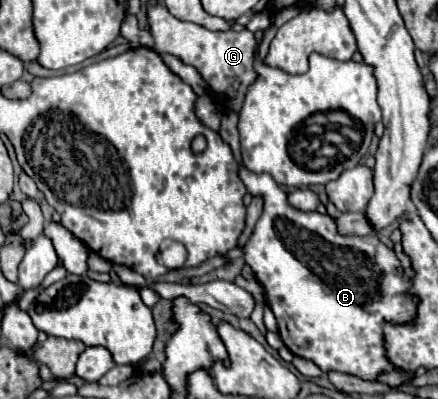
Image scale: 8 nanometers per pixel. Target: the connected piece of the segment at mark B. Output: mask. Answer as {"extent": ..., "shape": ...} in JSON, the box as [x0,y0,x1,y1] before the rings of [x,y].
{"extent":[238,166,418,380],"shape":[[[242,166],[242,168],[238,170],[238,176],[240,176],[240,180],[244,182],[244,186],[248,188],[248,192],[250,192],[252,196],[262,196],[262,198],[264,198],[264,212],[262,212],[256,228],[254,228],[252,238],[250,238],[250,240],[246,242],[246,246],[244,246],[244,252],[246,252],[244,260],[246,260],[246,264],[254,270],[258,282],[260,282],[260,284],[264,286],[264,290],[266,290],[268,304],[272,306],[274,316],[276,316],[276,320],[278,320],[278,334],[280,334],[282,342],[288,346],[288,350],[290,350],[292,354],[296,354],[296,356],[302,356],[302,358],[312,360],[312,362],[318,364],[324,372],[330,372],[330,370],[348,372],[348,374],[354,374],[354,376],[358,376],[358,378],[362,378],[362,380],[376,380],[376,376],[378,376],[380,372],[392,372],[394,366],[388,362],[386,352],[384,352],[384,338],[382,338],[382,326],[380,326],[380,322],[384,322],[384,320],[388,320],[388,322],[408,322],[408,320],[412,320],[412,318],[416,316],[416,302],[418,302],[414,296],[408,296],[408,294],[406,294],[406,290],[410,288],[412,282],[410,282],[410,278],[406,278],[406,276],[402,274],[402,268],[400,268],[400,262],[398,262],[394,250],[388,248],[388,246],[384,246],[384,244],[376,238],[376,234],[372,234],[372,236],[362,236],[362,238],[360,238],[360,236],[342,236],[342,234],[338,234],[336,222],[334,222],[328,214],[320,214],[320,212],[300,212],[300,210],[292,208],[292,206],[288,204],[288,200],[286,200],[286,192],[274,182],[274,178],[272,178],[270,174],[256,174],[256,172],[250,172],[250,170],[246,170],[246,168]]]}

